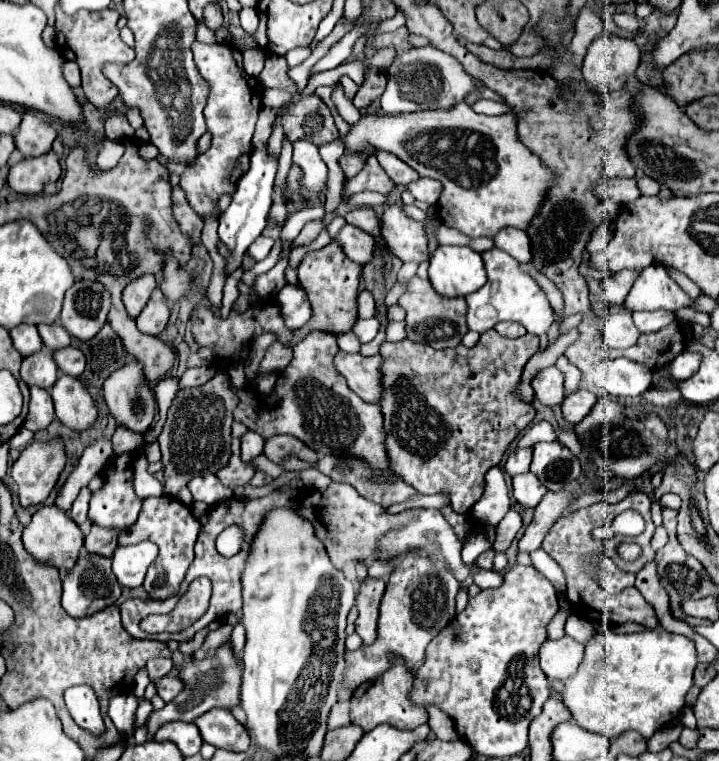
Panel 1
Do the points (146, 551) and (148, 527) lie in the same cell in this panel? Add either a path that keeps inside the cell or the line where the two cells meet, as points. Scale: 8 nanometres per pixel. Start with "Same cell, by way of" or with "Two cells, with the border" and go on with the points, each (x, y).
Two cells, with the border (118, 546), (132, 546), (132, 544), (150, 541), (158, 547), (158, 557), (149, 567), (142, 587)

